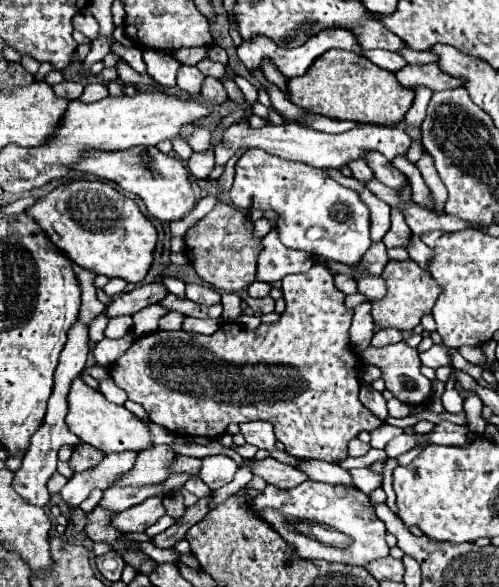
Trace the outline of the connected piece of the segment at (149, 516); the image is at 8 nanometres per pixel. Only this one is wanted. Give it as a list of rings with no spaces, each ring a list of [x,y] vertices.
[[[150,498],[130,510],[124,510],[114,516],[114,526],[124,532],[144,532],[148,526],[158,522],[166,514],[166,508],[162,506],[162,498]]]

